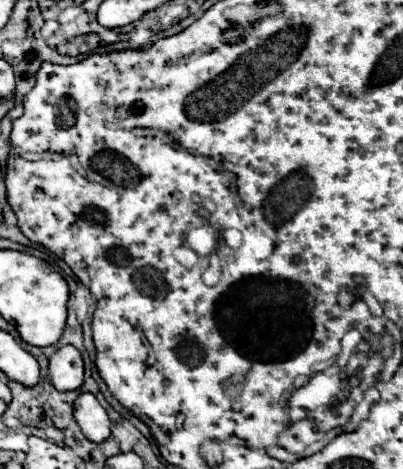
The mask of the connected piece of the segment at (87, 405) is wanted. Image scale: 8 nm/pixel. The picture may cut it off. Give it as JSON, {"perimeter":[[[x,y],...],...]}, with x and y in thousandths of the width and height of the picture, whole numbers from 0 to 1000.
{"perimeter":[[[196,840],[181,887],[216,938],[246,947],[275,930],[275,900],[256,866],[231,840]]]}

